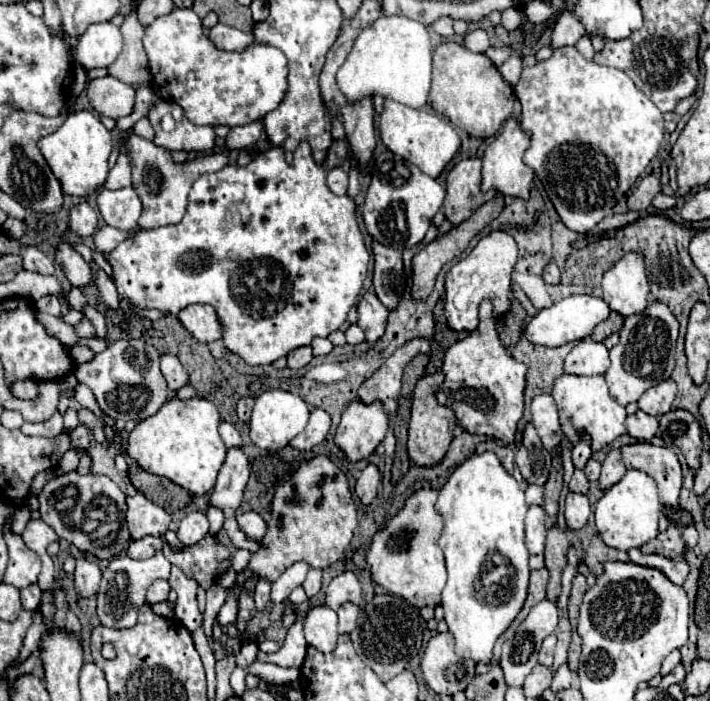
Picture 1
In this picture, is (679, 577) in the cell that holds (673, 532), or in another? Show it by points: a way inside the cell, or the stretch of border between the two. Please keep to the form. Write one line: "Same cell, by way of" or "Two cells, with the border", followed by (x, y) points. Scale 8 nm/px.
Two cells, with the border (640, 548), (640, 550), (643, 553), (663, 555), (663, 557), (668, 557), (669, 559), (677, 559), (677, 557), (684, 556)

